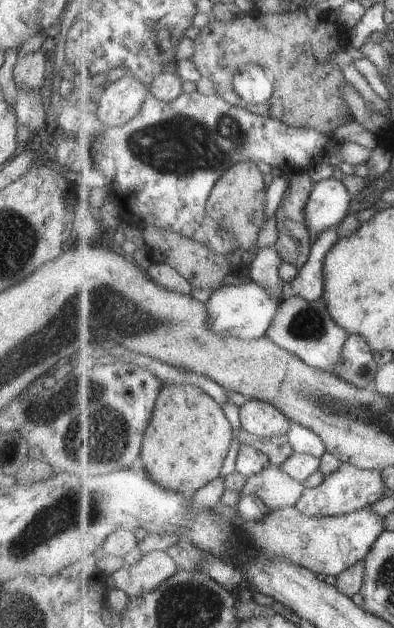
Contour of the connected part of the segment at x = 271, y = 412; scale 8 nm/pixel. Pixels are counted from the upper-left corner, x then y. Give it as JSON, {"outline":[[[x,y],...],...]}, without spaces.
{"outline":[[[260,399],[241,406],[241,423],[246,432],[262,439],[287,436],[292,428],[291,419],[280,408]]]}

